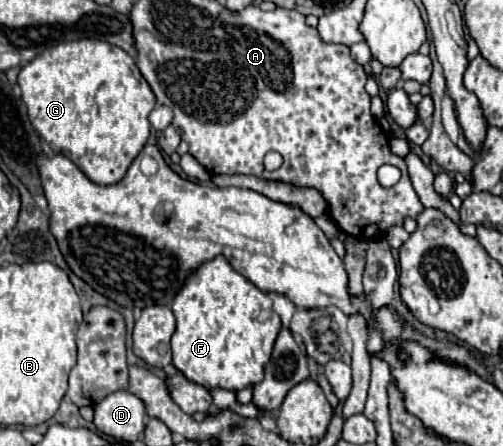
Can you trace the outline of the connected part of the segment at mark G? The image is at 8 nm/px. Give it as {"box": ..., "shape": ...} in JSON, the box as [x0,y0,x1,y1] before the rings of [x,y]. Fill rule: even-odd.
{"box":[17,39,155,185],"shape":[[[95,39],[53,45],[19,71],[17,83],[37,135],[53,149],[53,153],[71,159],[97,185],[113,185],[121,181],[149,139],[151,125],[147,117],[155,107],[155,95],[137,69],[135,59],[117,45]]]}

